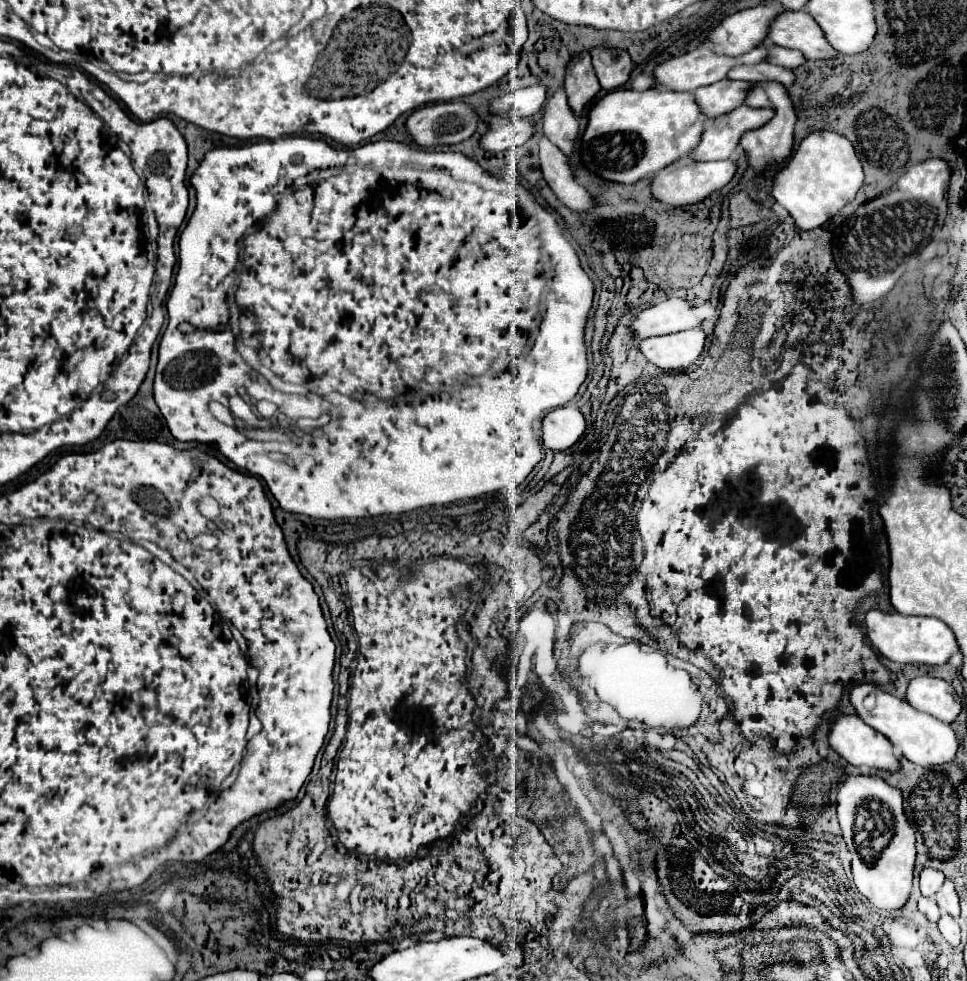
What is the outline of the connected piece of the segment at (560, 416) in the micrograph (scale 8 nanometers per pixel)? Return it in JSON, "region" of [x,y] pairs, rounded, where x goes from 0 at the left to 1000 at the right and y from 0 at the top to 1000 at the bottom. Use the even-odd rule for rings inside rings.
{"region":[[[595,412],[570,418],[562,426],[562,455],[578,461],[590,457],[605,440],[605,426]]]}

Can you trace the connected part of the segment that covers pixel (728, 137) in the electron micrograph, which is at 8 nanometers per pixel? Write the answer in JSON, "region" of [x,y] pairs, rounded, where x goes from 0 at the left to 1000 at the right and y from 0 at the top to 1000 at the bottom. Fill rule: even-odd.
{"region":[[[764,108],[762,112],[733,122],[723,149],[715,155],[721,165],[752,163],[758,159],[766,139],[783,128],[793,126],[801,118],[799,110]]]}

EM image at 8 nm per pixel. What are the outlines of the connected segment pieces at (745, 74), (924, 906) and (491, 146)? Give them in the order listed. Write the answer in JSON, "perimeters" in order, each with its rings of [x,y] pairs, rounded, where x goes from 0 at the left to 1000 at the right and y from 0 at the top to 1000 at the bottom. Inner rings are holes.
{"perimeters":[[[[789,63],[781,67],[762,67],[754,73],[754,82],[775,82],[775,84],[806,84],[812,90],[816,90],[824,77],[818,71],[812,71],[808,67]]],[[[959,915],[950,917],[950,928],[954,930],[954,934],[957,934],[961,940],[971,940],[971,936],[973,936],[967,917],[959,917]]],[[[533,120],[528,126],[516,133],[506,133],[497,141],[497,149],[506,155],[520,155],[543,147],[549,139],[551,139],[551,124],[545,120]]]]}

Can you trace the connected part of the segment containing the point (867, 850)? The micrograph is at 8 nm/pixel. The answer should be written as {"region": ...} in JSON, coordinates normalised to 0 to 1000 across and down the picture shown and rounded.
{"region":[[[878,791],[866,803],[866,830],[872,854],[880,869],[880,885],[886,907],[909,928],[930,928],[938,922],[944,903],[946,883],[946,844],[940,840],[934,828],[934,813],[928,803],[921,803],[907,791]]]}

